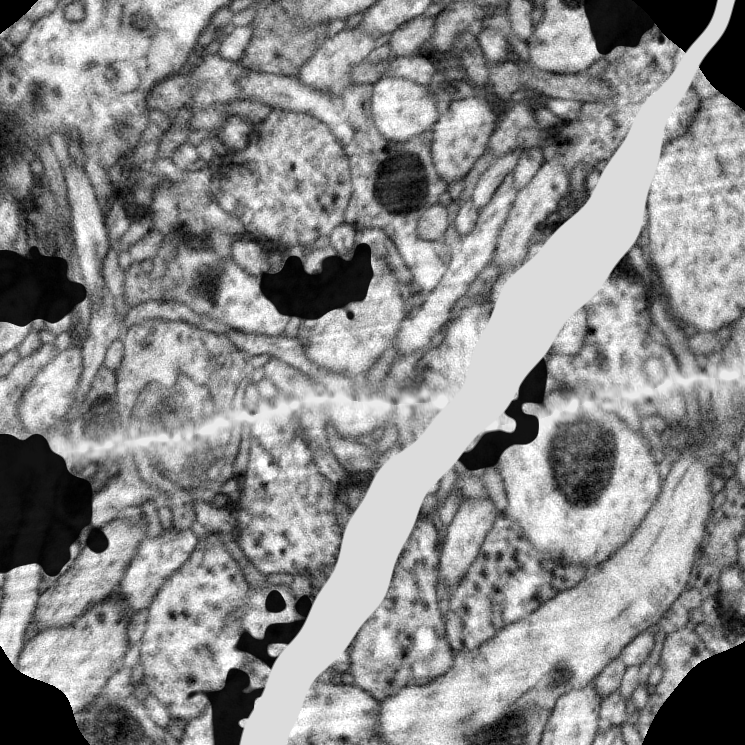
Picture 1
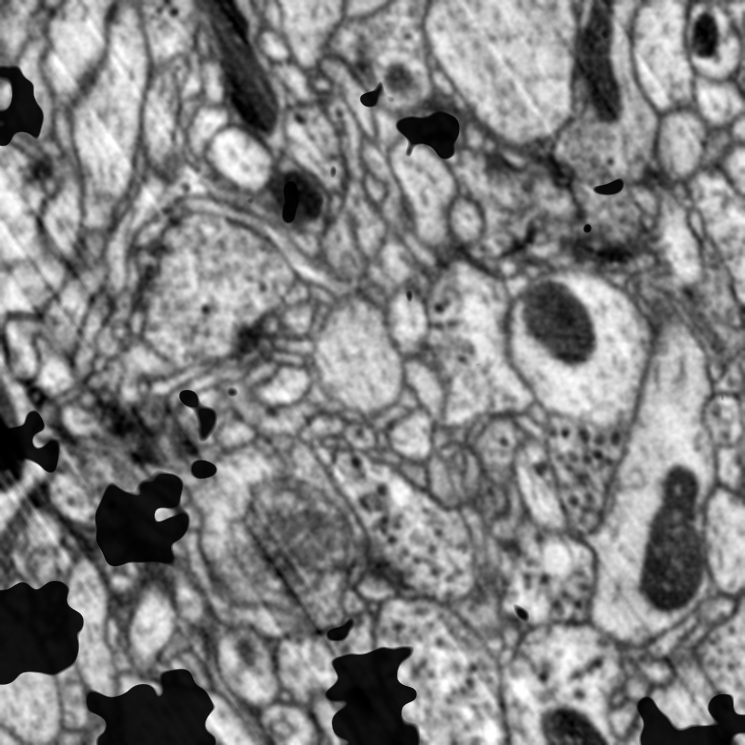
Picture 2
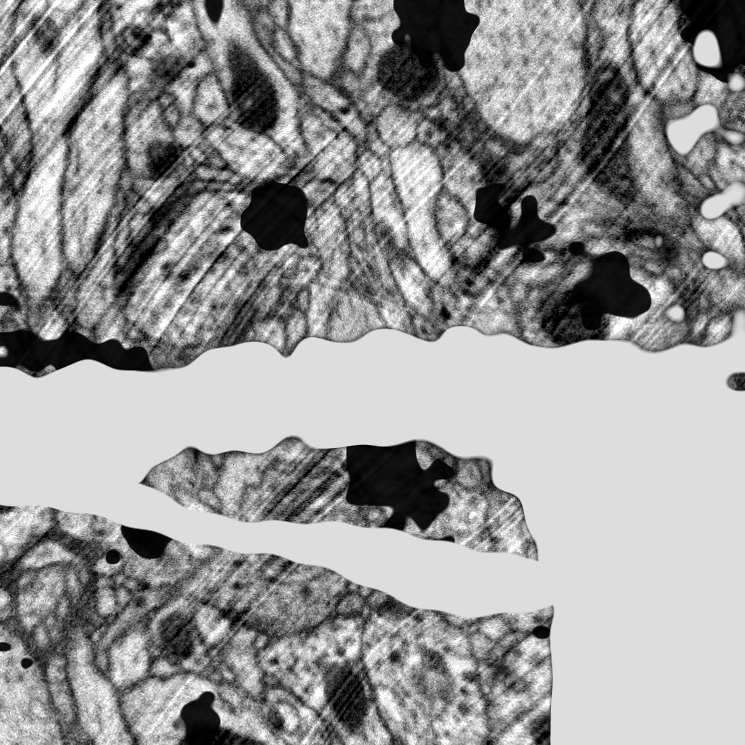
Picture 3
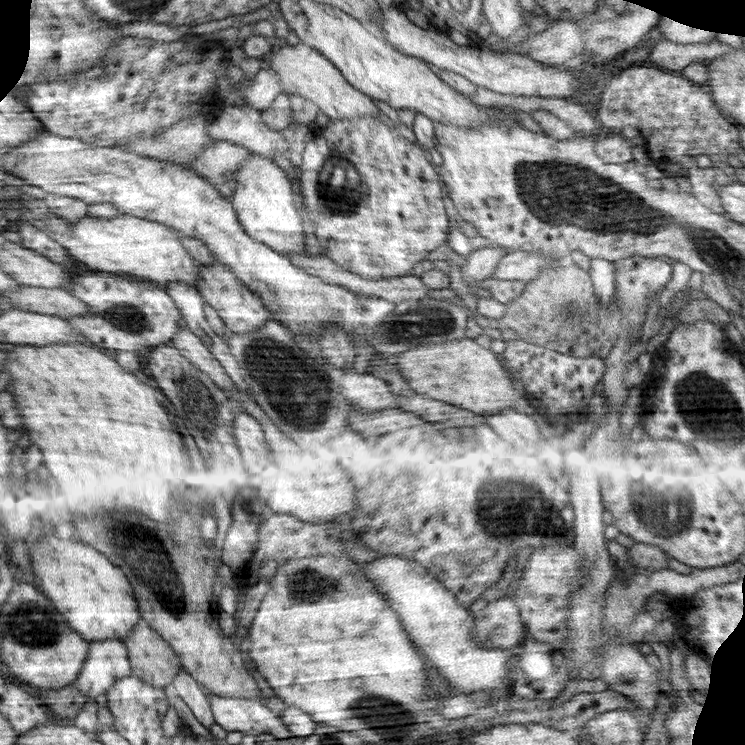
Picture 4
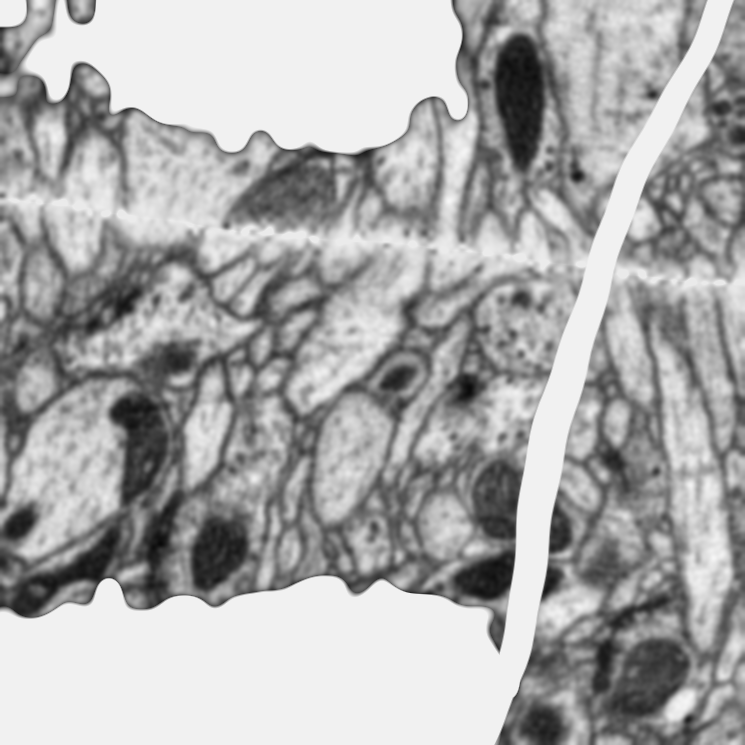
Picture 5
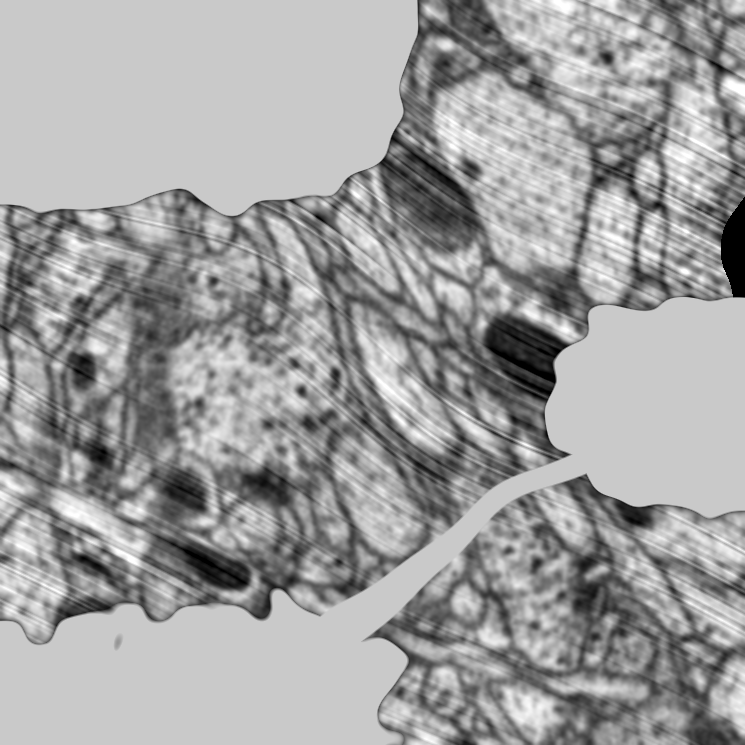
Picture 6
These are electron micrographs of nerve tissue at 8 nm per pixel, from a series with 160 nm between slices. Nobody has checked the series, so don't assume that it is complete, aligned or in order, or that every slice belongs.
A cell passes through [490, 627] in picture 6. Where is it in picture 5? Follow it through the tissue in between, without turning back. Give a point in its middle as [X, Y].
[265, 575]

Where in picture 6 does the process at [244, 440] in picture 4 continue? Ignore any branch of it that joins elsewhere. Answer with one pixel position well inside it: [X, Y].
[449, 294]

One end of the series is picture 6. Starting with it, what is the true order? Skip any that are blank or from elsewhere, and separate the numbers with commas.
6, 5, 4, 3, 2, 1

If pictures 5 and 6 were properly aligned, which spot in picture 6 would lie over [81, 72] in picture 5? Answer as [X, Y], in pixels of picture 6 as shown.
[635, 96]

